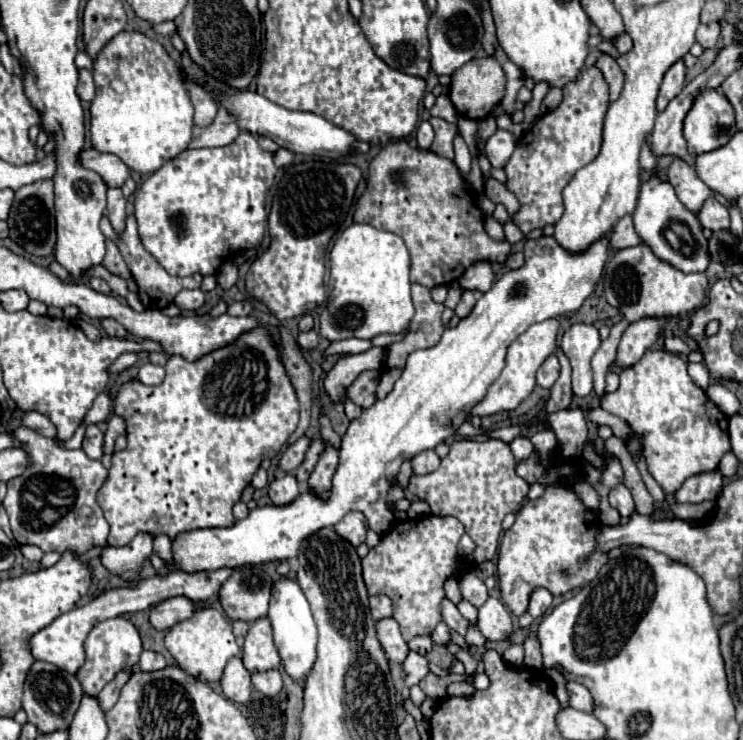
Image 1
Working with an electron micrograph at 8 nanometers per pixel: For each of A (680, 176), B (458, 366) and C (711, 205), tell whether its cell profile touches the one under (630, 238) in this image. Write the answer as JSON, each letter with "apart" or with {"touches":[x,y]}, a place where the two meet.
{"A":"apart","B":{"touches":[608,243]},"C":"apart"}

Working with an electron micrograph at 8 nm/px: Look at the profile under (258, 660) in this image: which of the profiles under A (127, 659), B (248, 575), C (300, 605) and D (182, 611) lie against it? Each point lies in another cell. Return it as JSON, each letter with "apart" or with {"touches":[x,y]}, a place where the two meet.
{"A":"apart","B":{"touches":[258,619]},"C":{"touches":[273,641]},"D":"apart"}

